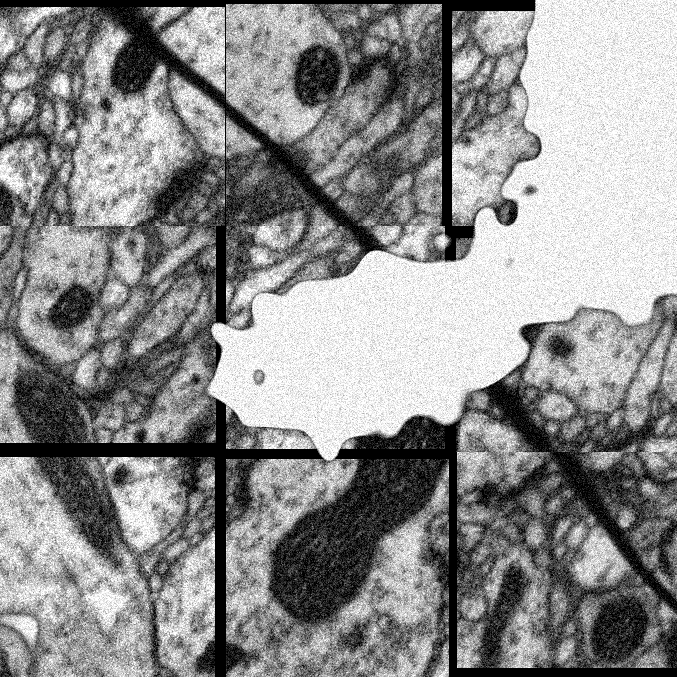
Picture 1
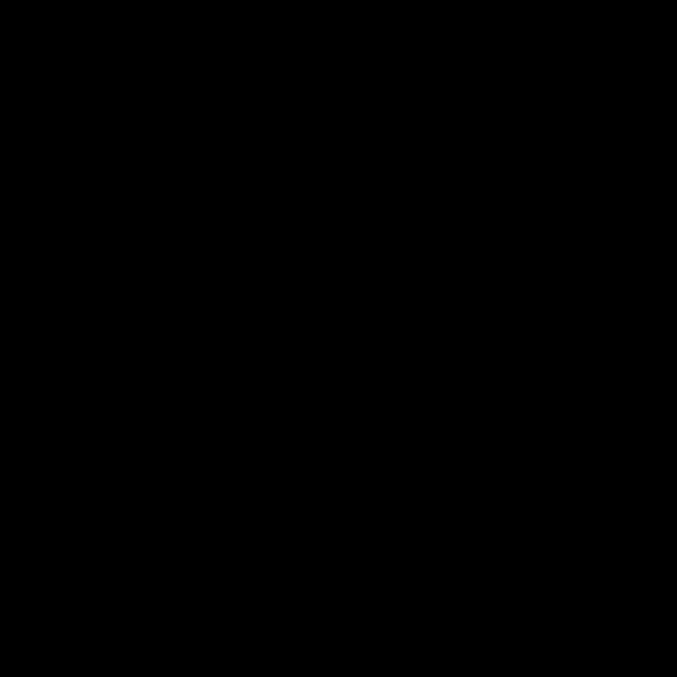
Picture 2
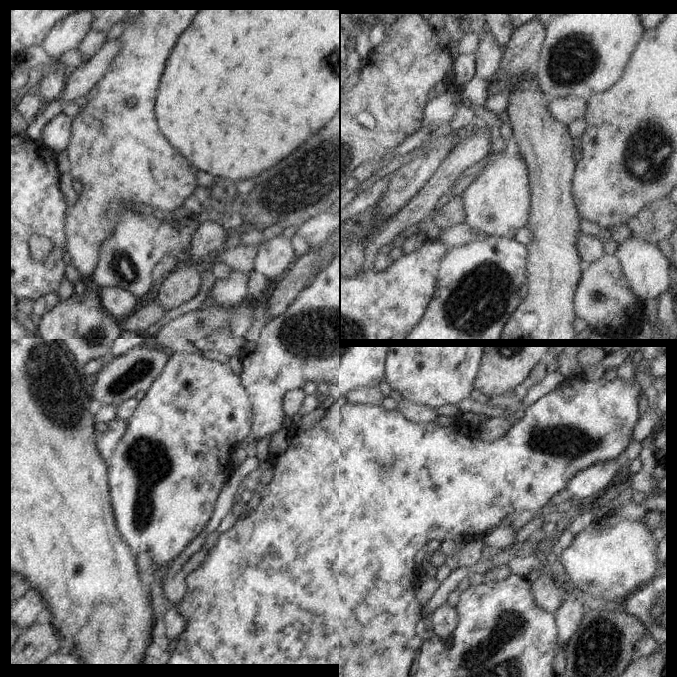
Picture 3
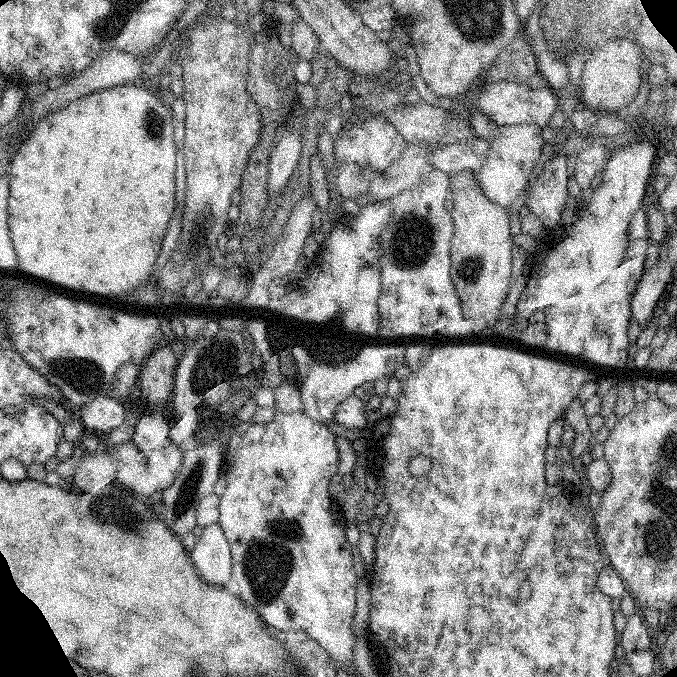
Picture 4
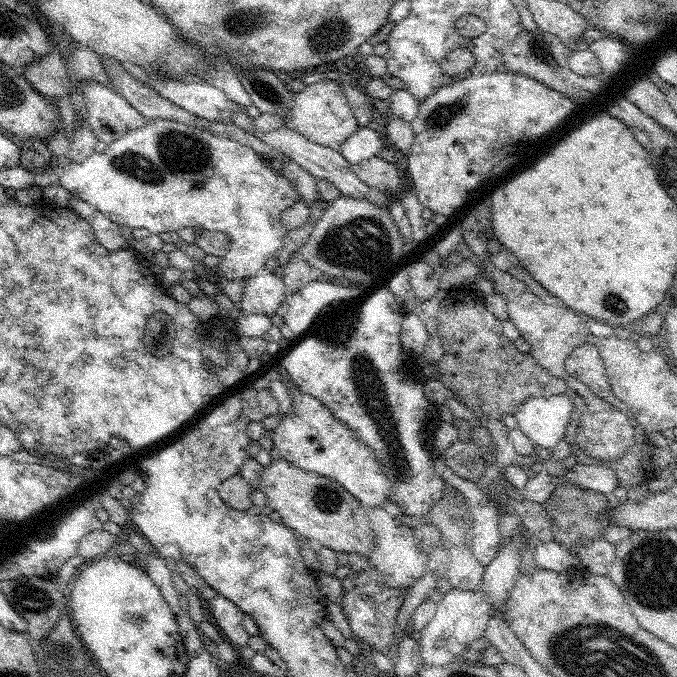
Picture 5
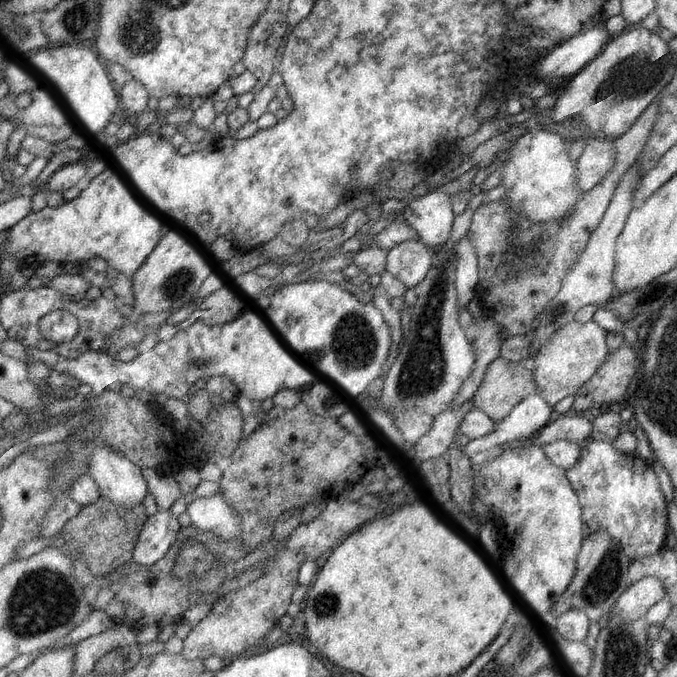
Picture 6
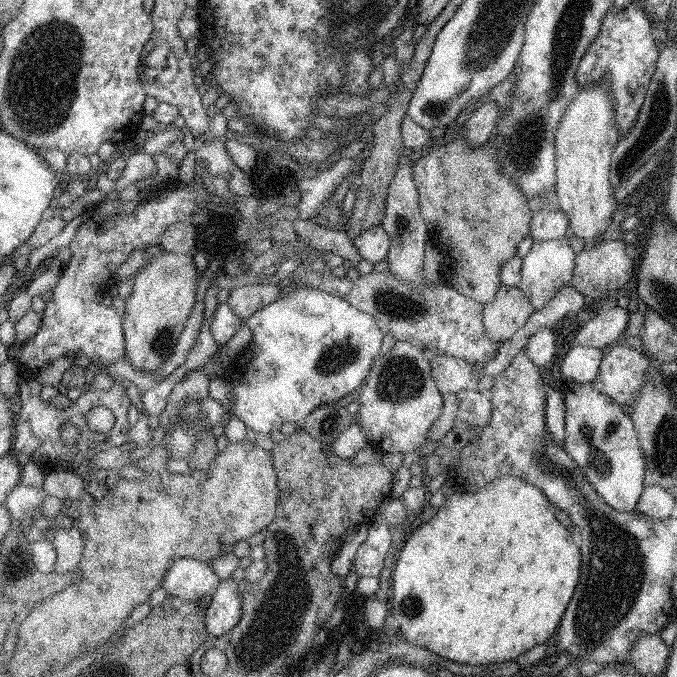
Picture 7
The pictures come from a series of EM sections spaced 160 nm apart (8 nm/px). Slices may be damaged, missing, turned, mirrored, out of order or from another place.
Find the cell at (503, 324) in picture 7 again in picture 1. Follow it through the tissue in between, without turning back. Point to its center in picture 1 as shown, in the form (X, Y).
(174, 230)

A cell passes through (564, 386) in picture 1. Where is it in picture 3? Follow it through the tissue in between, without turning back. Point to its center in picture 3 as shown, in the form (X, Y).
(603, 298)

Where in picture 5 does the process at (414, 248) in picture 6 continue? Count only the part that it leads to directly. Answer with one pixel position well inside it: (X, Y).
(264, 292)

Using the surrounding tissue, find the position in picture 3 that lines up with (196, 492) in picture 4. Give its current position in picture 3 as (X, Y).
(120, 386)

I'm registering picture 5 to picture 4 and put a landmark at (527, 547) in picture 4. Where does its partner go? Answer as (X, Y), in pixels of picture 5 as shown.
(64, 380)

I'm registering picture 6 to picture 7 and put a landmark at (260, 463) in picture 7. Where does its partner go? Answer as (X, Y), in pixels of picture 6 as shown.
(238, 413)

